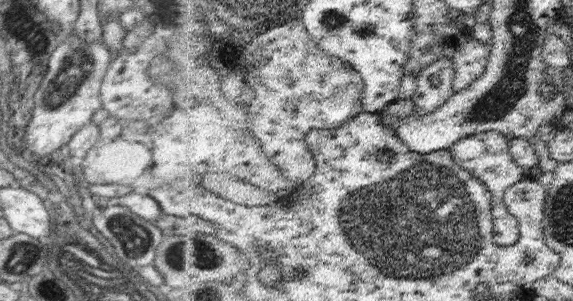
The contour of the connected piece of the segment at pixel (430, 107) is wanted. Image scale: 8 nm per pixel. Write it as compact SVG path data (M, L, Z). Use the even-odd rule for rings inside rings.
M445 57L413 77L413 98L417 103L416 112L428 114L447 104L455 95L455 63Z

